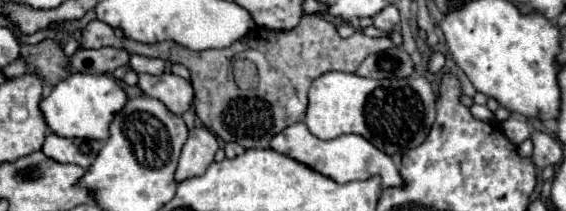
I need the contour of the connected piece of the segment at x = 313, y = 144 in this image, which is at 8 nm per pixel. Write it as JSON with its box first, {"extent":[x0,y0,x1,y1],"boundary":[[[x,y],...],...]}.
{"extent":[271,123,405,189],"boundary":[[[297,123],[297,125],[291,125],[291,127],[283,129],[281,133],[277,133],[271,141],[271,149],[275,149],[277,153],[283,153],[283,155],[307,165],[307,167],[311,167],[313,171],[333,179],[335,183],[349,183],[349,181],[355,181],[355,179],[365,181],[365,179],[371,179],[371,177],[379,175],[383,189],[405,185],[405,179],[401,177],[401,173],[395,167],[395,163],[391,161],[391,157],[381,153],[377,147],[373,147],[361,135],[341,135],[333,141],[323,141],[323,139],[315,137],[307,129],[305,123]]]}

